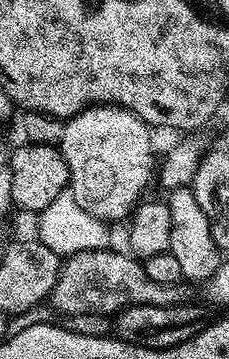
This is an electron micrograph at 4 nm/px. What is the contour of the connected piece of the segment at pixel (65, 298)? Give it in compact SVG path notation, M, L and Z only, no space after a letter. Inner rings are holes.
M107 248L69 255L62 263L56 284L52 288L48 302L62 316L72 314L117 315L118 311L136 304L156 304L172 306L179 301L178 286L165 286L148 280L139 259L129 253Z

